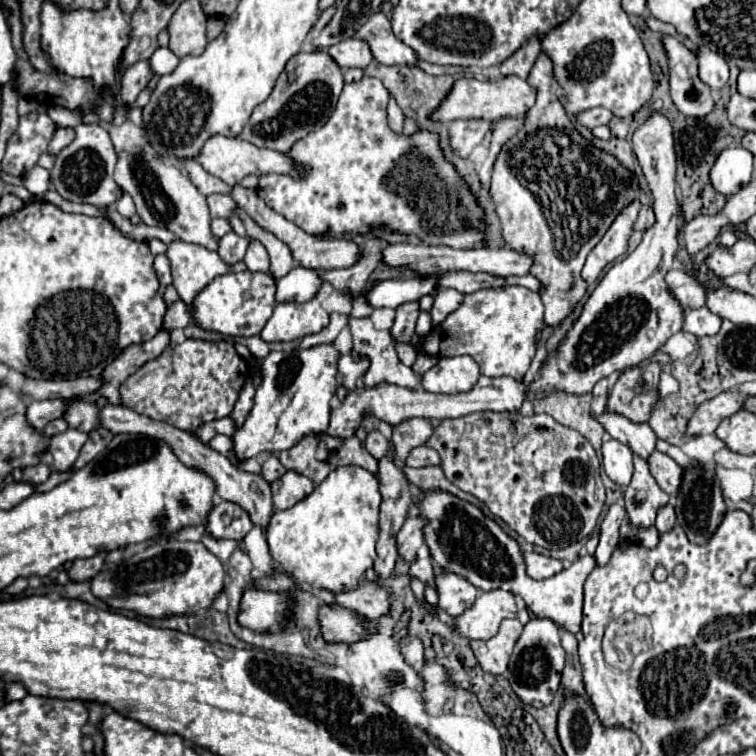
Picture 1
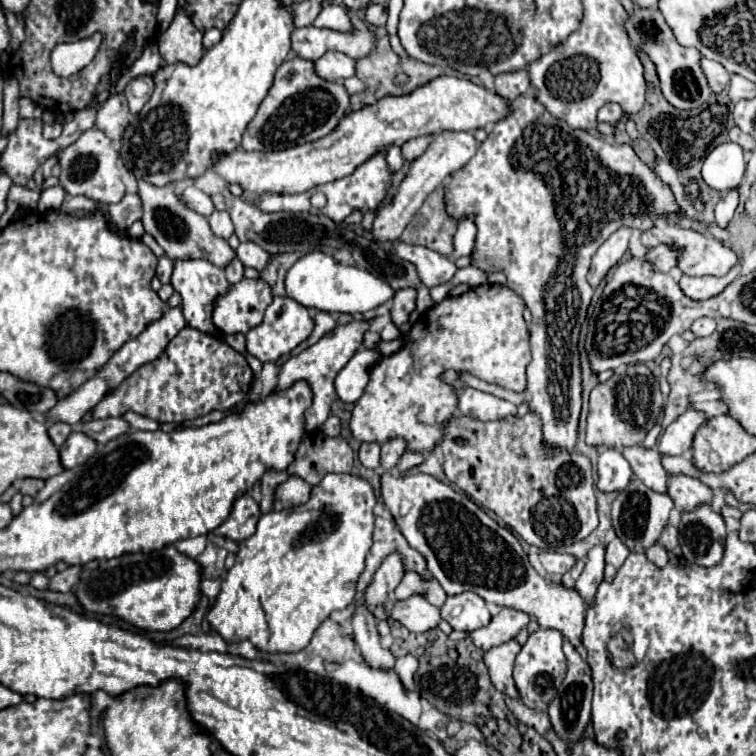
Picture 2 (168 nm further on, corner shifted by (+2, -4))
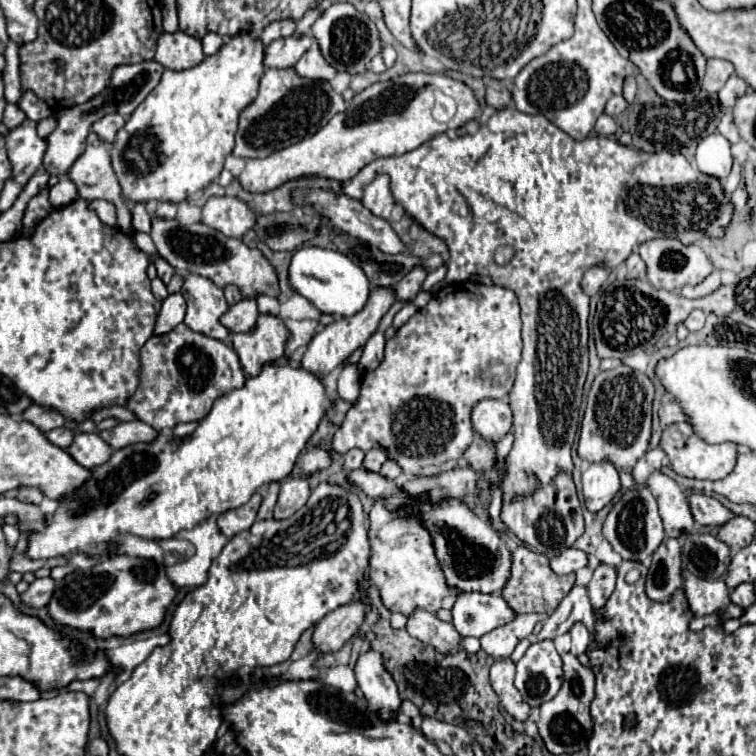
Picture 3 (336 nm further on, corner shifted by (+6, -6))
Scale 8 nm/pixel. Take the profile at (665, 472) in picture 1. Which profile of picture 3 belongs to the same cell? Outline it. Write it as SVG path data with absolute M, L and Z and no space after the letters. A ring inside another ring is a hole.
M690 493L688 505L698 525L724 525L728 519L734 517L734 513L728 511L718 499L702 493Z

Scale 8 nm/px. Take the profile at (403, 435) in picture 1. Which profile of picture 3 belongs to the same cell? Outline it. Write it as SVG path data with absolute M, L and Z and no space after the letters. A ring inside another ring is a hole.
M370 449L370 451L366 453L366 457L364 457L364 469L378 473L386 459L388 459L388 455L386 455L384 449Z

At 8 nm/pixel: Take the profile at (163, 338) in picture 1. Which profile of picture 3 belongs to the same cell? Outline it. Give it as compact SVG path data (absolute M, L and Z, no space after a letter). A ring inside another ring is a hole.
M180 293L168 295L164 299L164 303L162 303L162 311L158 313L154 335L170 333L178 323L184 321L184 313L186 313L186 301L184 301L184 297Z

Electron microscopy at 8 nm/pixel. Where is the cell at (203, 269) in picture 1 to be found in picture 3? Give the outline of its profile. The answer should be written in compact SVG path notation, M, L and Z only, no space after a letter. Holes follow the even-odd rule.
M186 273L182 283L182 295L186 299L186 319L184 323L202 335L224 341L230 331L220 325L220 315L228 309L224 291L208 277Z

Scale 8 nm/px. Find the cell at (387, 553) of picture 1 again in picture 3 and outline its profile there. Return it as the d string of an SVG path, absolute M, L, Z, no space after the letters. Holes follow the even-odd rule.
M368 649L358 657L354 671L368 707L378 715L384 715L384 719L392 717L400 707L400 695L392 675L384 667L384 657L378 651Z

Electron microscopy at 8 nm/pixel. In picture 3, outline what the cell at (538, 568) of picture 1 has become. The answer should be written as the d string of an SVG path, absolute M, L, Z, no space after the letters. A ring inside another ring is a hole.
M568 547L566 551L562 551L560 555L556 555L556 557L550 559L550 569L552 569L556 575L576 573L578 569L582 569L582 567L586 567L586 565L588 565L586 553L580 551L580 549L574 549L574 547Z

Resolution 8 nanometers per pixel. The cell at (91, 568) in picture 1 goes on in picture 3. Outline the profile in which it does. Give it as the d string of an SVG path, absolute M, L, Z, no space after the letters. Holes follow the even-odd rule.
M52 577L36 579L30 583L28 591L22 593L22 601L32 607L44 607L50 603L50 597L54 593L54 585L56 585L56 581Z

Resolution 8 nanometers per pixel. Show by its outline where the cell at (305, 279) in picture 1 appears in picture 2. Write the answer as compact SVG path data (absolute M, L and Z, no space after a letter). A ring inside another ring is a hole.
M314 251L300 257L286 273L286 295L298 301L300 305L314 307L318 311L358 315L392 299L394 289L386 281L380 281L376 275L364 269L358 269L354 265L344 265L328 253Z

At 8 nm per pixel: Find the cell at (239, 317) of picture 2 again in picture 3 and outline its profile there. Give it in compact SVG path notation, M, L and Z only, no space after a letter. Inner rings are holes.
M240 299L234 303L222 317L220 323L230 331L230 333L244 333L250 331L256 325L258 319L258 307L256 299Z

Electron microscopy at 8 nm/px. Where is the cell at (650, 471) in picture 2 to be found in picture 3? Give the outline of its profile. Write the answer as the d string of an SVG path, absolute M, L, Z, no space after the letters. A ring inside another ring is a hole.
M654 471L646 479L646 487L652 491L652 495L660 505L660 517L662 517L666 535L680 537L682 533L690 533L694 527L694 519L692 519L686 495L678 487L678 483L668 475L664 475L662 471Z

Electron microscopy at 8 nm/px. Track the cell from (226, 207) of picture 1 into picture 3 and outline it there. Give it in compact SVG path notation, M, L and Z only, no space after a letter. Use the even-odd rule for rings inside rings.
M170 201L158 203L158 207L156 207L156 215L164 217L164 219L174 219L176 211L178 211L178 203L170 203Z

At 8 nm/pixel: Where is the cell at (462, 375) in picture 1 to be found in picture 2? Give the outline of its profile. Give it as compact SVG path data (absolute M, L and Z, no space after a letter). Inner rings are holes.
M460 389L458 393L458 409L466 417L480 421L500 421L508 415L516 415L516 405L490 393L482 393L476 389Z

